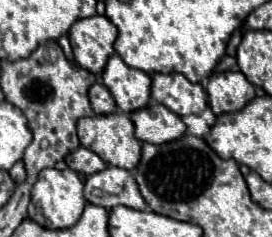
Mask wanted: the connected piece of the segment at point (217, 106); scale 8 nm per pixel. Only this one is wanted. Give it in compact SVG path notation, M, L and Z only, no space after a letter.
M225 71L211 75L205 91L215 115L239 111L255 97L255 87L241 71Z

